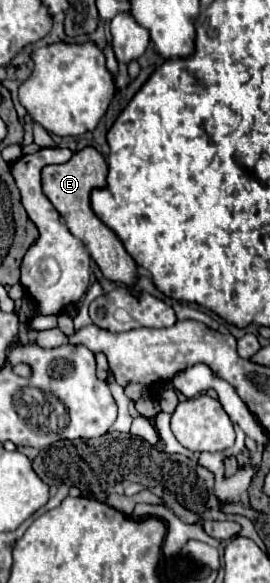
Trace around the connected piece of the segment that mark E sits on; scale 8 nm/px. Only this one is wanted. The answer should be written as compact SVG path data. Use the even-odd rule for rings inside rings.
M86 146L78 152L74 152L72 158L64 164L44 166L42 168L42 190L48 196L48 200L54 204L54 208L60 212L60 216L66 220L70 232L84 242L86 250L90 252L94 262L100 266L104 276L108 276L110 280L120 280L124 284L132 284L132 280L136 276L134 260L128 256L128 252L124 250L118 236L90 208L90 190L106 186L106 174L108 174L108 166L104 162L104 156L96 148Z

